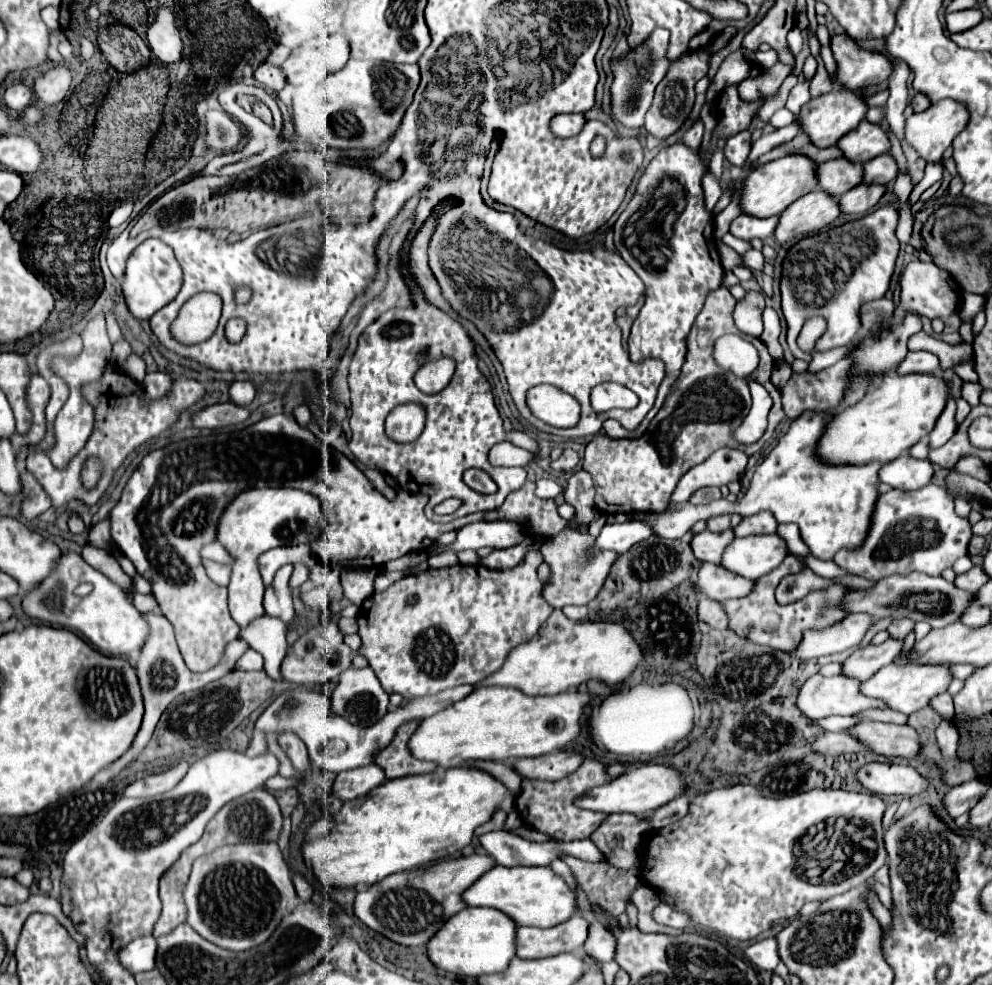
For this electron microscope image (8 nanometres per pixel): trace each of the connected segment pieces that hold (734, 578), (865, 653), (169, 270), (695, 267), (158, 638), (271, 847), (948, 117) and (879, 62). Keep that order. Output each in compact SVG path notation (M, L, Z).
M704 562L700 566L700 572L698 572L696 588L702 594L706 594L708 598L724 602L730 598L748 596L750 588L754 588L754 582L746 580L744 576L738 576L734 572L726 572L726 568Z
M888 638L880 646L866 646L856 650L848 660L844 660L844 674L858 680L868 680L882 666L894 662L904 646L904 640Z
M148 238L142 242L128 258L126 262L126 276L122 282L122 292L128 304L128 310L138 318L146 320L152 318L160 308L164 308L168 302L174 300L182 284L182 268L178 266L174 252L170 246L166 246L162 240Z
M674 144L670 148L660 150L660 154L652 160L652 164L646 168L644 176L640 178L636 186L636 194L630 200L628 208L618 216L614 224L614 244L620 256L636 270L636 274L646 284L646 302L638 314L638 318L632 324L632 332L628 338L630 346L630 360L642 362L646 358L658 358L666 364L666 380L662 380L658 388L658 396L654 402L654 408L646 414L642 424L634 430L626 430L620 426L618 420L606 420L606 434L612 438L638 438L648 428L652 416L660 410L666 394L670 392L670 386L680 374L680 368L684 364L686 356L686 336L690 332L690 326L694 324L698 312L704 306L706 294L722 284L724 268L718 258L718 250L714 246L714 226L712 226L712 212L706 212L704 194L702 194L702 180L704 164L700 160L698 152L692 152L684 144Z
M144 614L144 616L146 616L148 622L150 622L150 636L148 636L148 640L146 640L146 644L144 644L144 648L142 648L142 652L140 652L140 662L138 662L138 668L136 668L136 674L138 674L138 680L140 680L140 688L142 688L142 698L144 698L144 720L142 720L142 726L140 726L140 730L138 730L138 734L136 734L136 738L134 738L132 750L128 750L122 758L118 758L118 760L110 766L112 776L118 776L118 774L122 772L122 768L126 768L126 766L142 752L142 748L144 748L144 746L148 744L148 740L152 738L154 728L156 728L162 712L166 710L166 706L168 706L176 696L180 696L180 694L184 694L184 692L190 692L190 690L204 688L208 682L222 678L222 676L228 674L230 670L234 670L236 660L248 650L248 644L246 644L242 638L238 638L238 640L234 640L234 642L230 642L230 644L226 646L224 660L222 660L216 668L212 668L212 670L208 670L208 672L202 672L202 674L196 674L196 672L190 672L190 670L186 668L186 664L184 664L184 660L182 660L182 656L180 656L180 652L178 652L178 646L176 646L176 640L174 640L174 630L172 630L170 622L168 622L162 614Z
M274 842L222 846L208 856L200 856L194 862L186 888L182 890L182 898L186 904L186 924L190 924L200 936L210 940L212 944L218 944L220 948L232 952L246 952L250 948L264 944L278 928L286 912L290 912L296 904L296 892L294 892L290 868L284 862L282 852Z
M940 100L906 120L906 140L926 162L942 160L944 150L970 122L970 112L956 100Z
M846 34L832 36L832 54L836 60L836 82L848 90L880 84L890 76L890 60L884 54L858 46Z

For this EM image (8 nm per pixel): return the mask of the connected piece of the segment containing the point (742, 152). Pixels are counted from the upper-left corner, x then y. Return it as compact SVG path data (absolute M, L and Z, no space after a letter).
M744 130L744 132L740 132L740 134L732 136L732 138L728 138L726 150L724 150L726 160L730 160L732 164L736 164L736 166L742 168L744 162L746 162L746 158L748 158L748 154L750 154L750 132L748 130Z

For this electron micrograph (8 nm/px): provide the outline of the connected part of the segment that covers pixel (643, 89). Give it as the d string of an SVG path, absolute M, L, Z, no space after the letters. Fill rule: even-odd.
M656 28L644 46L628 52L620 62L612 62L614 84L612 84L612 116L628 128L640 128L644 124L644 114L648 112L654 96L656 84L664 78L668 62L664 58L668 48L670 32L666 28Z

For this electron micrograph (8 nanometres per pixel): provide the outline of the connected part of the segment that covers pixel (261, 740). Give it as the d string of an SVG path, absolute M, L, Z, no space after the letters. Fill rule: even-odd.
M254 732L246 754L248 754L248 756L258 756L258 754L264 754L266 750L268 750L268 748L266 748L266 736L264 736L262 732Z

